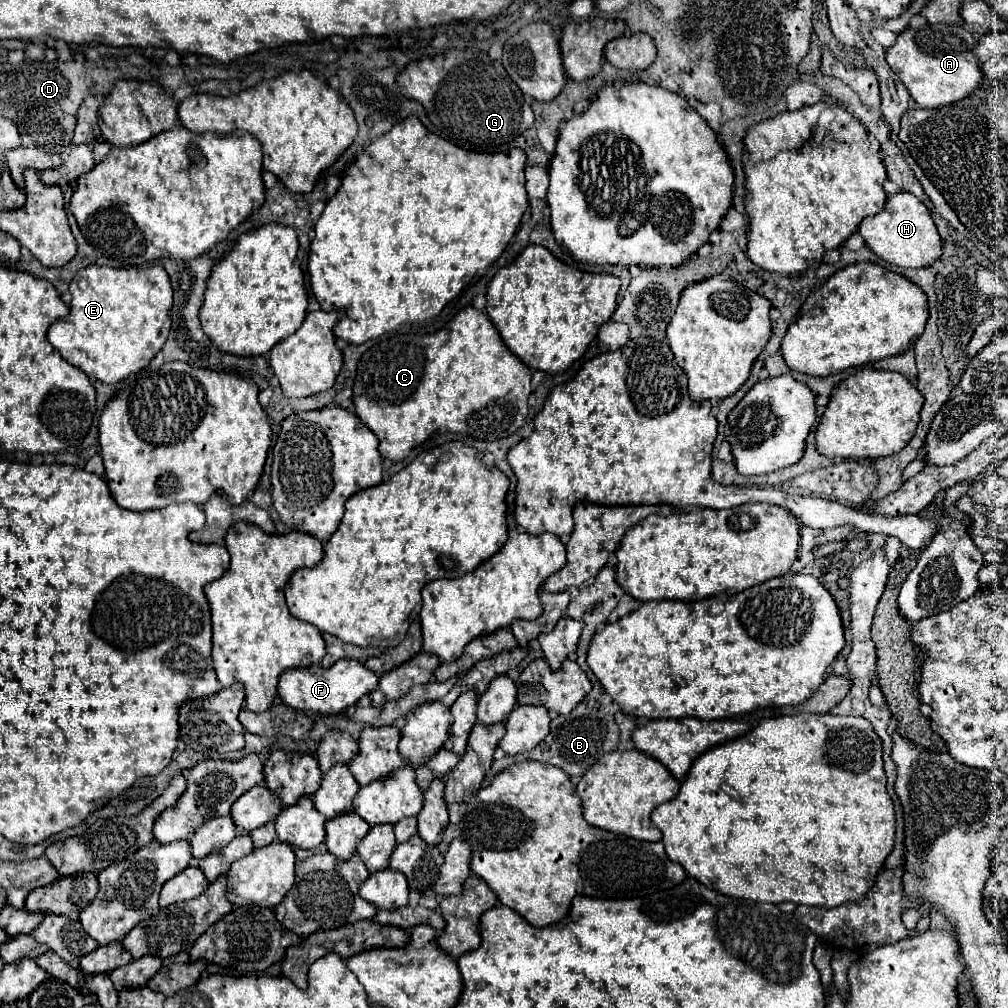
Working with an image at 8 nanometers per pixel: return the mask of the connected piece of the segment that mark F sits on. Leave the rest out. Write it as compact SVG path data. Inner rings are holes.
M341 658L331 668L311 666L311 668L295 668L283 672L283 676L279 676L279 698L283 704L301 712L341 714L347 708L351 708L361 696L375 690L377 682L379 682L377 674L367 670L361 662Z

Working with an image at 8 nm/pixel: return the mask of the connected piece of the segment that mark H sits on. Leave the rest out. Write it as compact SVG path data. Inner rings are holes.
M907 192L887 194L887 204L883 212L865 218L859 224L857 232L879 258L901 268L923 268L933 264L941 256L941 238L927 206L917 196Z

